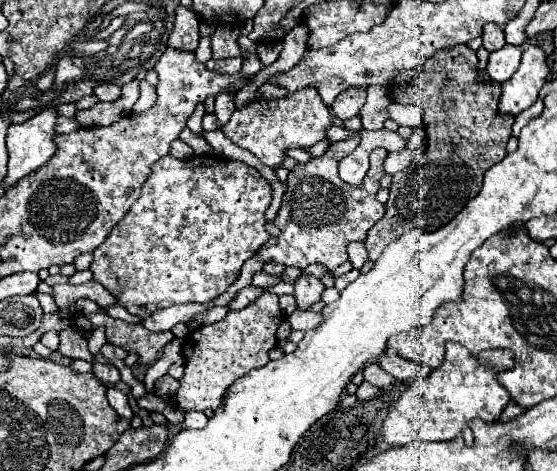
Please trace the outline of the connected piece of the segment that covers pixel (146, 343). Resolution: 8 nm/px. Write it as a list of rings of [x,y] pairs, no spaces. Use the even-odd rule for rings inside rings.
[[[102,310],[96,314],[90,314],[88,320],[98,328],[106,328],[106,340],[114,346],[126,348],[126,352],[138,352],[140,364],[152,364],[158,356],[158,352],[174,340],[174,334],[168,332],[150,332],[142,324],[126,324],[122,320],[110,318]]]

